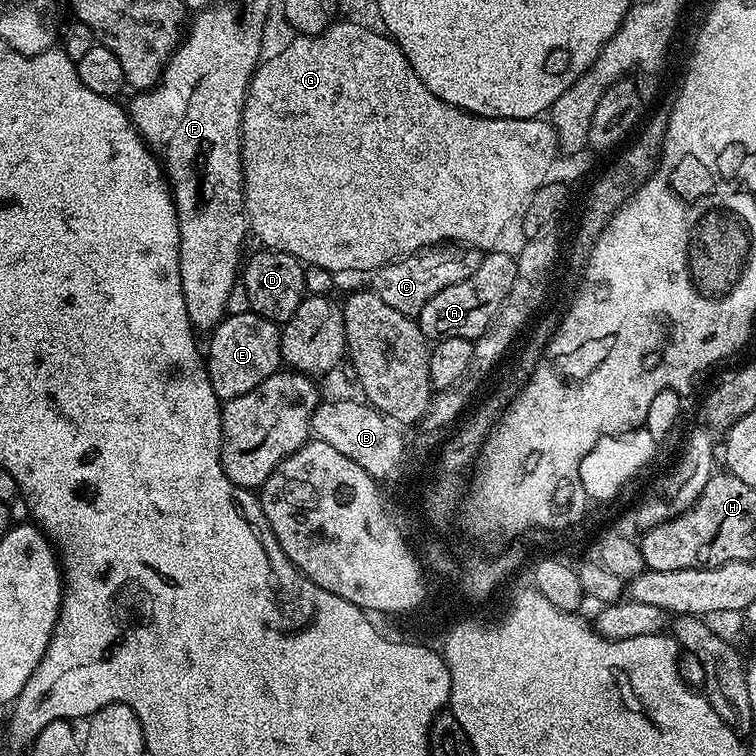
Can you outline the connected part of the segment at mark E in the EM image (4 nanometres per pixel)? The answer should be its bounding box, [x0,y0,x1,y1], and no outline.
[205,310,281,402]

